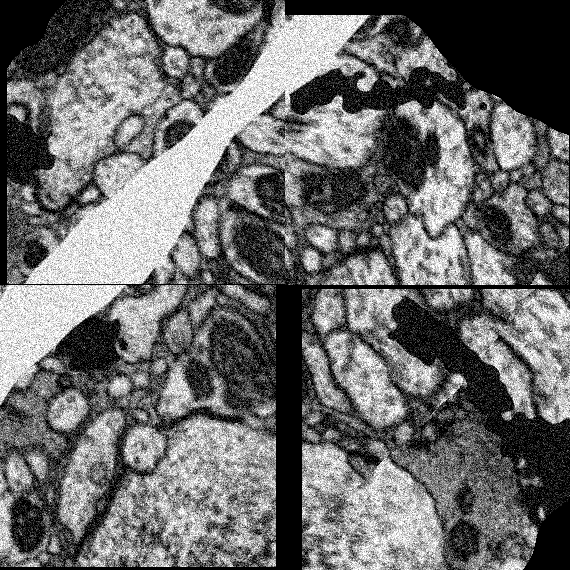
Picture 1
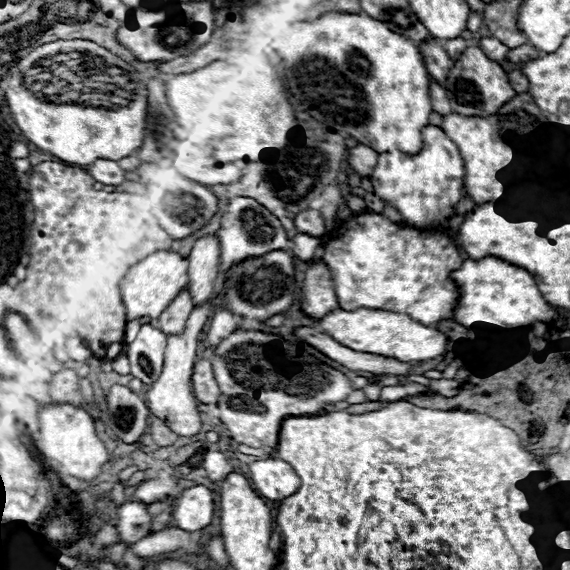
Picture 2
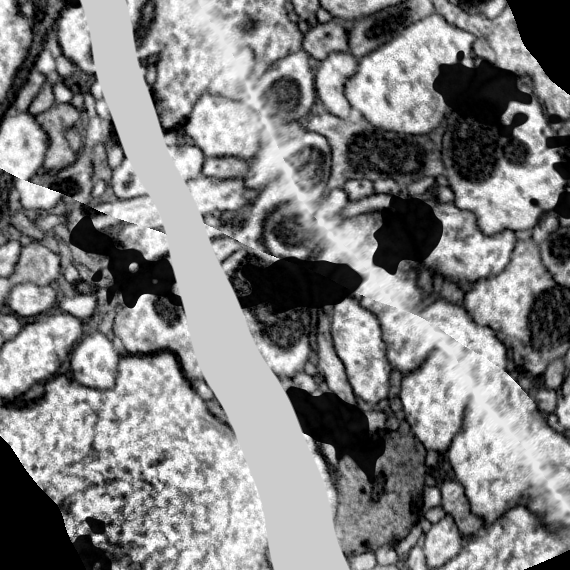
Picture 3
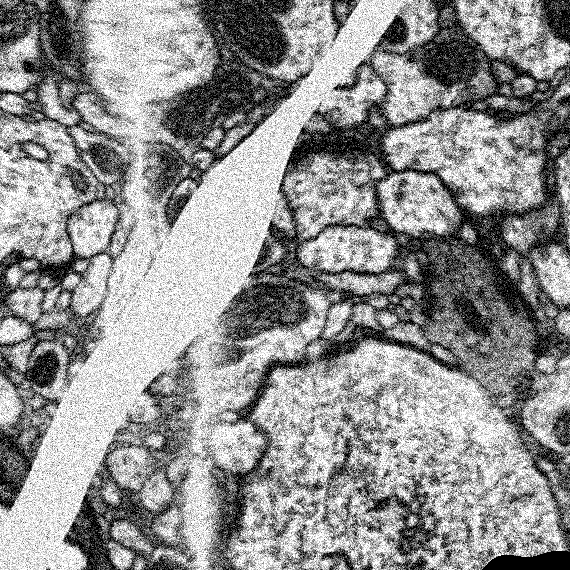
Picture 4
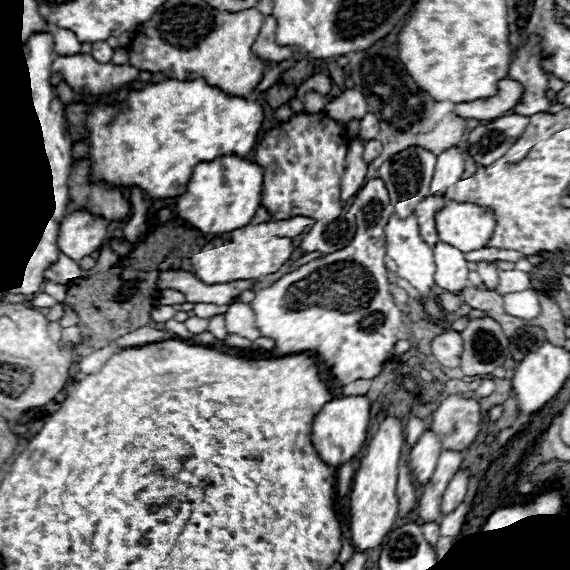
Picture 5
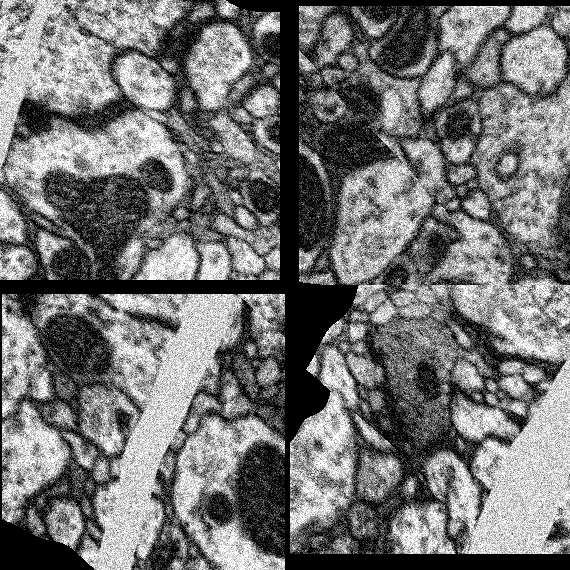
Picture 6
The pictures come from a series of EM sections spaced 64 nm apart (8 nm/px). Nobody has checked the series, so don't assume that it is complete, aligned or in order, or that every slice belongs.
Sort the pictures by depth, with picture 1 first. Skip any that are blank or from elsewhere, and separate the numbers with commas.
1, 2, 3, 4, 5, 6

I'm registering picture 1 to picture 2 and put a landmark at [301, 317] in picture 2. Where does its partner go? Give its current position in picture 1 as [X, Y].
[315, 323]

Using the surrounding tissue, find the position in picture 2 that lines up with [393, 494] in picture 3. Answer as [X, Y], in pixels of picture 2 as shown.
[539, 376]

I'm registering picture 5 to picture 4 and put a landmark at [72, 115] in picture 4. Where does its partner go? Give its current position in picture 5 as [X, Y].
[518, 102]

